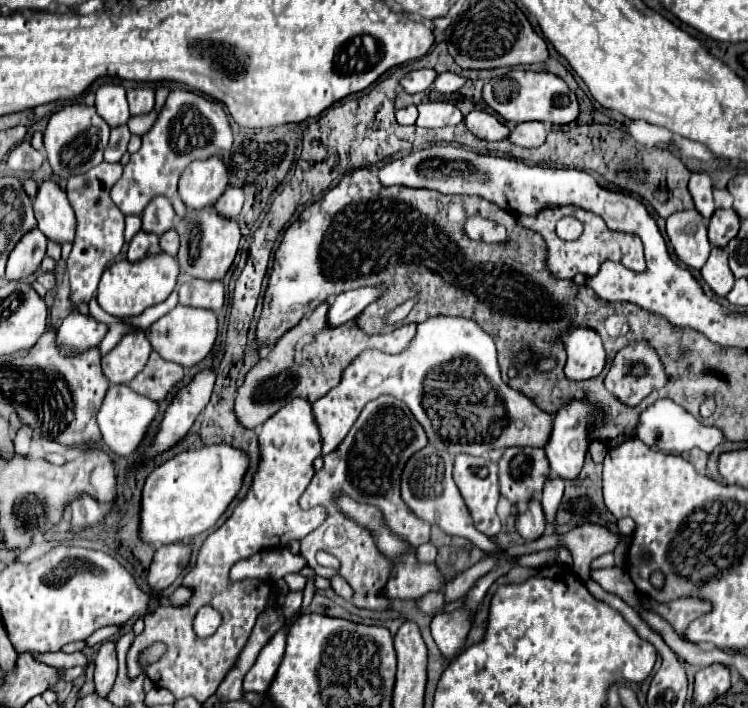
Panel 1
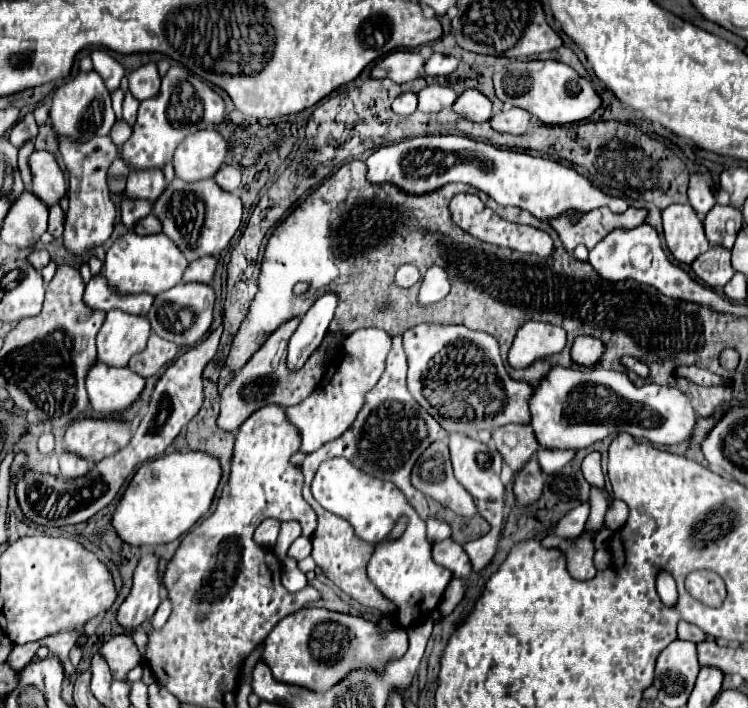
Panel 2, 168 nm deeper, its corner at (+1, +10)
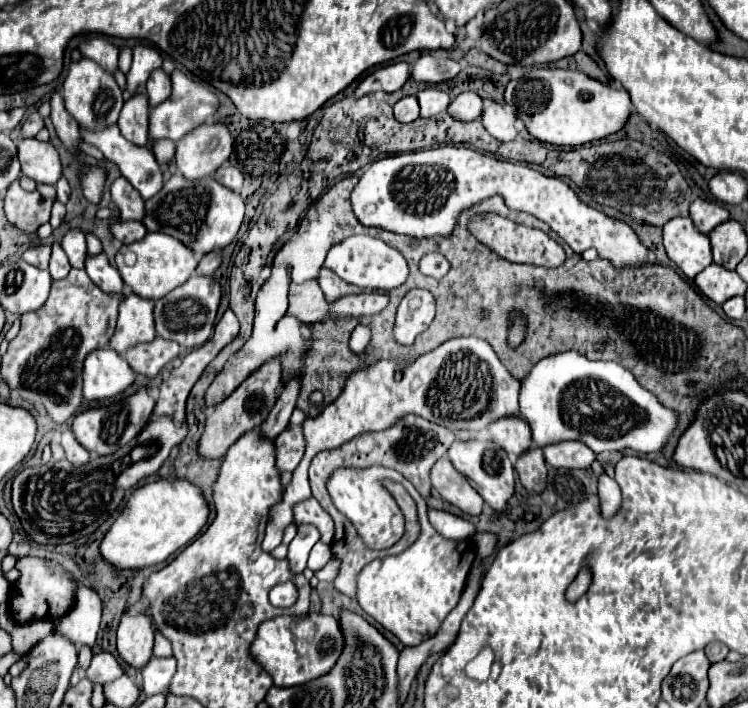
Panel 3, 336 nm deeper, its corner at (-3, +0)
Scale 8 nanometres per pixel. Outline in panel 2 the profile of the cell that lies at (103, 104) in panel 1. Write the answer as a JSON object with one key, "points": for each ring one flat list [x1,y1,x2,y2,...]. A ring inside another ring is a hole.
{"points":[[91,50,91,60,93,60,93,68,101,74,101,78,105,80,109,90,115,90,121,82,121,78,125,76,123,66,107,52,107,50]]}

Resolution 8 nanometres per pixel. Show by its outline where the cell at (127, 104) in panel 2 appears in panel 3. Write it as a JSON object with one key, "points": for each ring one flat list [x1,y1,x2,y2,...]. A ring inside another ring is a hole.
{"points":[[139,44,133,48,133,64,127,74,127,90,134,93,139,84,145,84,149,74,161,66,161,54,155,46]]}

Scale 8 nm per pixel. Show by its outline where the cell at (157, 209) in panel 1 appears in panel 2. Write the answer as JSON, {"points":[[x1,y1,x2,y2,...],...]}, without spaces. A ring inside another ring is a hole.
{"points":[[147,168,147,170,129,170,127,188,123,194,127,198,147,198,153,202,163,190,165,190,163,170]]}

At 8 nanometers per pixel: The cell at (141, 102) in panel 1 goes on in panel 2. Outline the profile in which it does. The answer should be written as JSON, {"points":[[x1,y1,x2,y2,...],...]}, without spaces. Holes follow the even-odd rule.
{"points":[[149,62,129,74,129,90,133,92,133,96,137,100,153,98,159,92,159,84,161,84,161,78,157,72,157,64,153,64,153,62]]}

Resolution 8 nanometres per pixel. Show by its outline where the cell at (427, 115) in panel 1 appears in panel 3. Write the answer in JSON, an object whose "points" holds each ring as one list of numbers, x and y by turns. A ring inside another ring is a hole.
{"points":[[425,88,421,92,417,92,417,100,421,106,421,118,431,118,433,114,445,112,451,98,447,92,437,90,437,88]]}

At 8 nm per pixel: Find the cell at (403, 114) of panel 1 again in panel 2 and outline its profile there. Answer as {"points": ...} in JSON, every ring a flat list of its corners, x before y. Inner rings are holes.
{"points":[[415,92,399,94,393,100,393,112,397,112,397,114,413,114,415,110,417,110,417,94]]}

